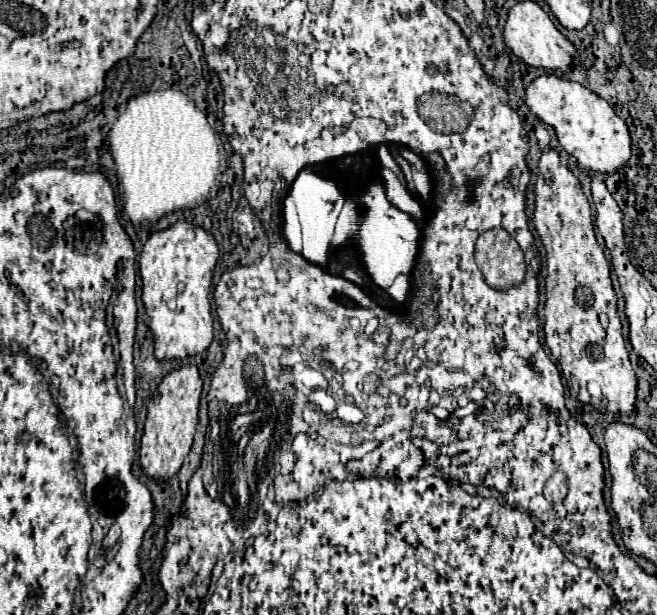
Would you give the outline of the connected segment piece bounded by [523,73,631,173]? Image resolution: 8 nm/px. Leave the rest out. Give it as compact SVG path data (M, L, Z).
M545 73L527 85L523 99L535 117L555 129L561 147L573 155L583 169L611 173L629 161L631 137L625 121L615 115L613 107L605 99L587 87L559 79L553 73Z

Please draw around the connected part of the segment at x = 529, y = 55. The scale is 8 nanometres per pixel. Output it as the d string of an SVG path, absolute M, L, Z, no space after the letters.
M521 1L509 11L503 35L505 35L505 45L511 49L511 53L531 67L543 67L567 73L579 63L579 55L573 43L553 25L551 17L533 1Z

